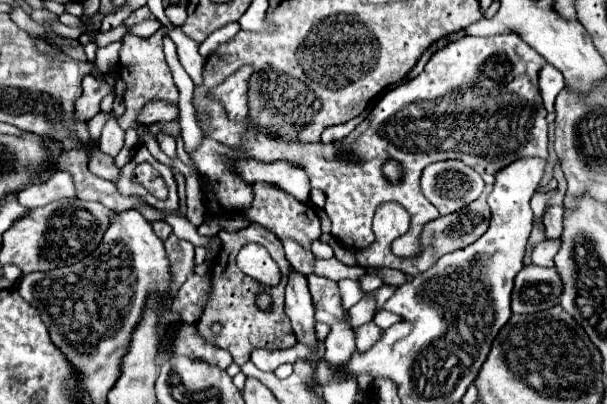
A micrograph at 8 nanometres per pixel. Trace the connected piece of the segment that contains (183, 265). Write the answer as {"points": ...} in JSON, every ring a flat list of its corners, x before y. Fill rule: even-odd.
{"points":[[171,234,167,238,165,248,167,248,167,256,171,260,171,274,173,274,171,296,175,296,177,294,177,288,185,282,185,278,195,268,195,252,193,252,193,244,191,242,181,240,175,234]]}

